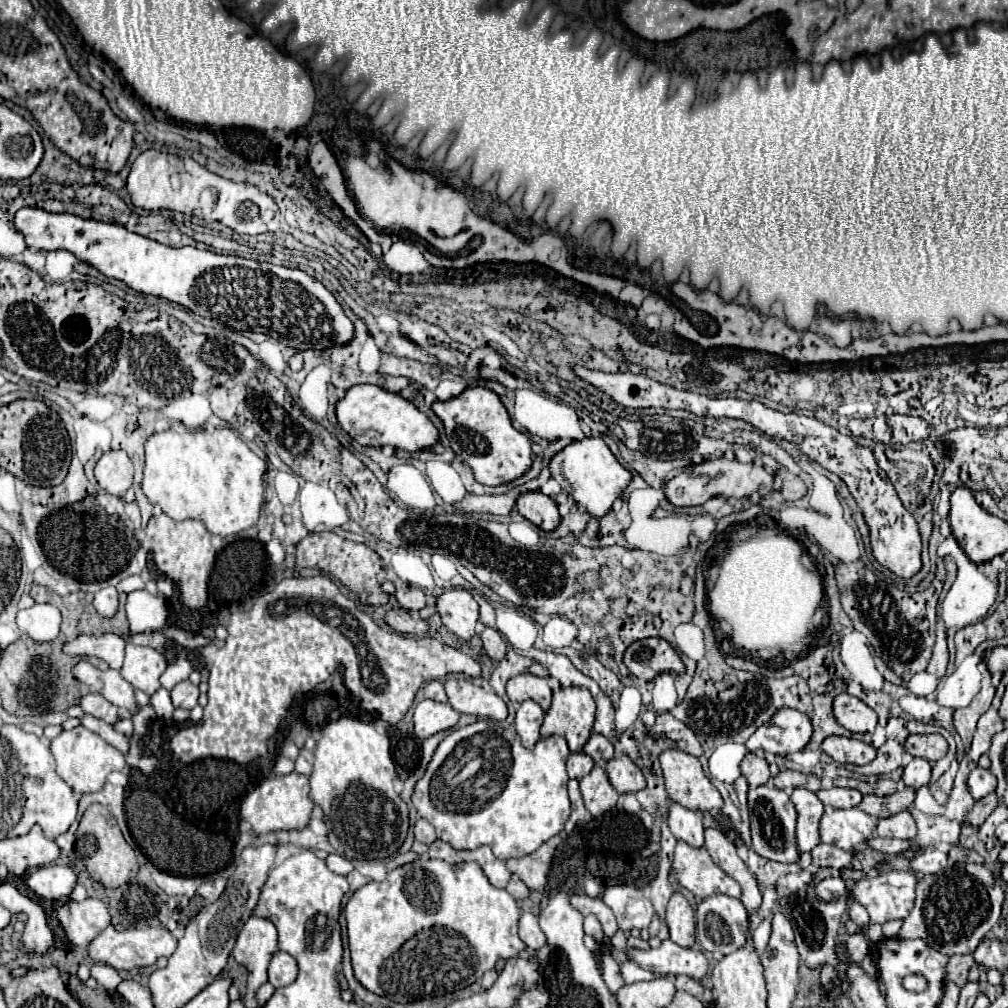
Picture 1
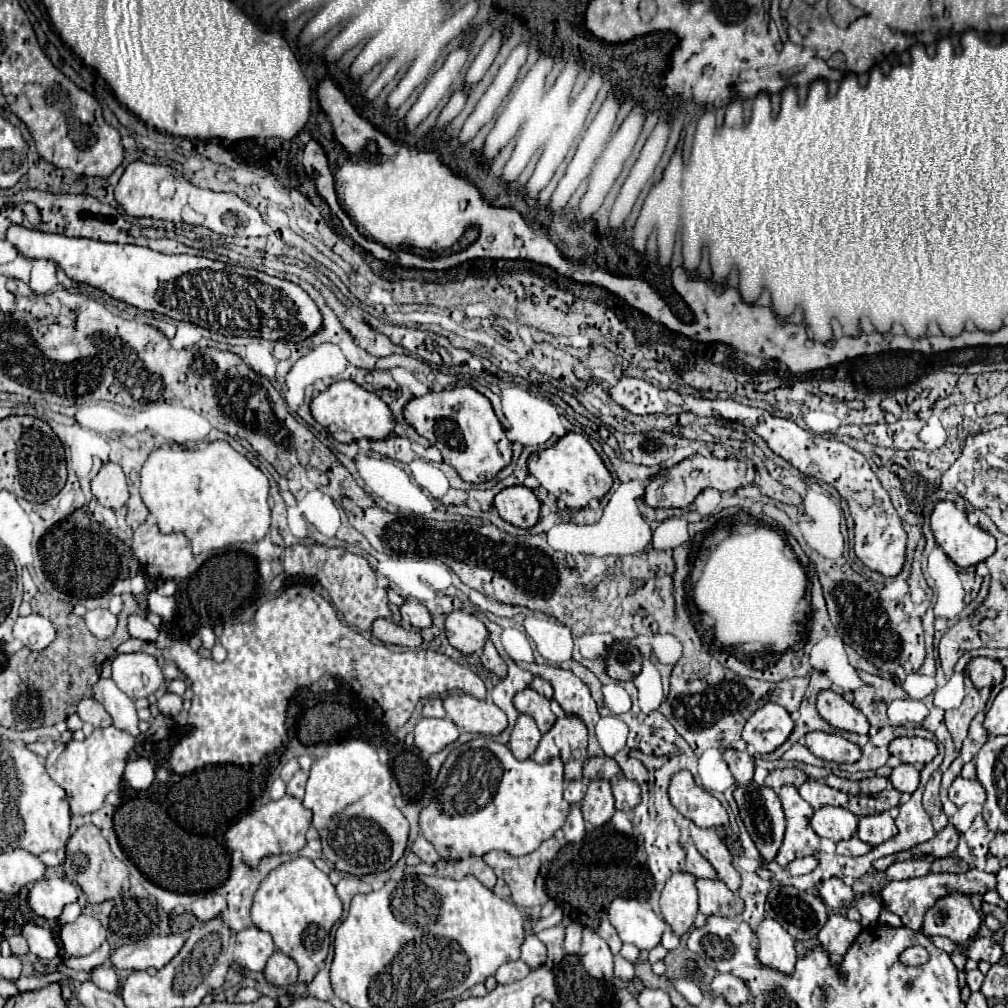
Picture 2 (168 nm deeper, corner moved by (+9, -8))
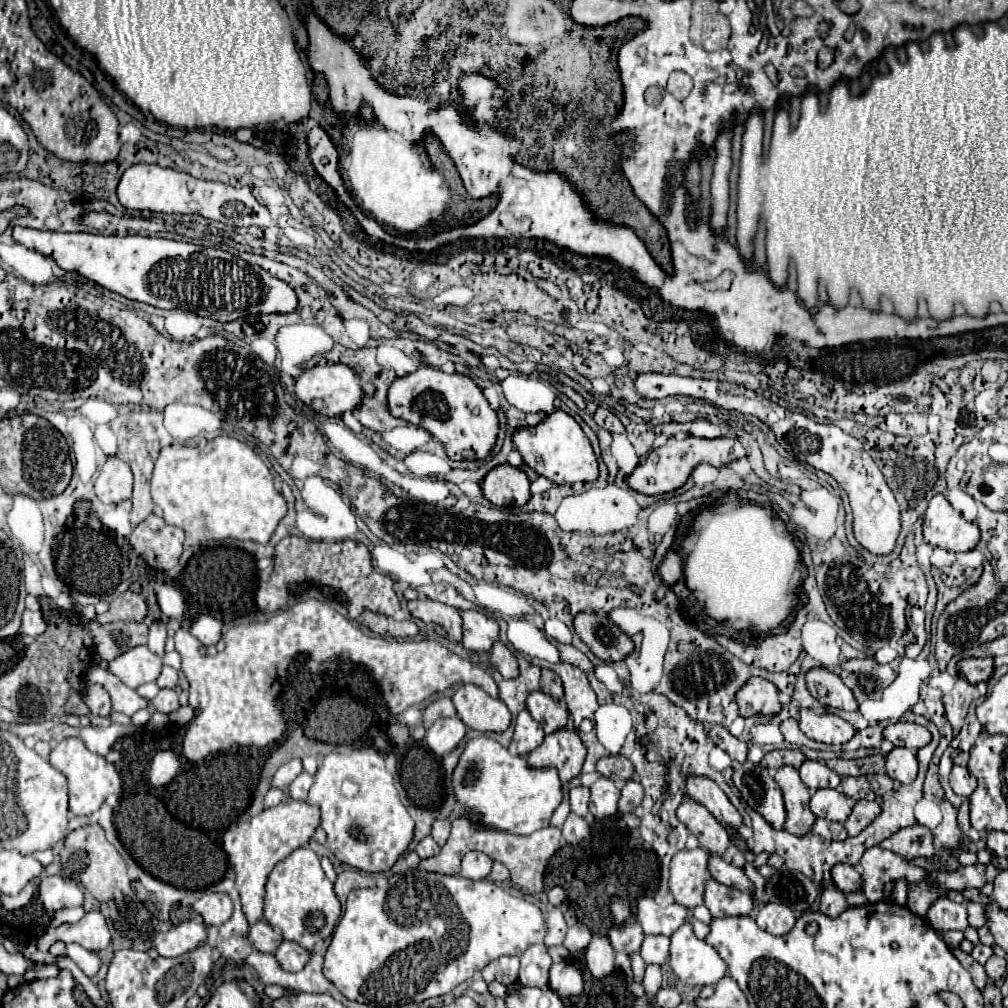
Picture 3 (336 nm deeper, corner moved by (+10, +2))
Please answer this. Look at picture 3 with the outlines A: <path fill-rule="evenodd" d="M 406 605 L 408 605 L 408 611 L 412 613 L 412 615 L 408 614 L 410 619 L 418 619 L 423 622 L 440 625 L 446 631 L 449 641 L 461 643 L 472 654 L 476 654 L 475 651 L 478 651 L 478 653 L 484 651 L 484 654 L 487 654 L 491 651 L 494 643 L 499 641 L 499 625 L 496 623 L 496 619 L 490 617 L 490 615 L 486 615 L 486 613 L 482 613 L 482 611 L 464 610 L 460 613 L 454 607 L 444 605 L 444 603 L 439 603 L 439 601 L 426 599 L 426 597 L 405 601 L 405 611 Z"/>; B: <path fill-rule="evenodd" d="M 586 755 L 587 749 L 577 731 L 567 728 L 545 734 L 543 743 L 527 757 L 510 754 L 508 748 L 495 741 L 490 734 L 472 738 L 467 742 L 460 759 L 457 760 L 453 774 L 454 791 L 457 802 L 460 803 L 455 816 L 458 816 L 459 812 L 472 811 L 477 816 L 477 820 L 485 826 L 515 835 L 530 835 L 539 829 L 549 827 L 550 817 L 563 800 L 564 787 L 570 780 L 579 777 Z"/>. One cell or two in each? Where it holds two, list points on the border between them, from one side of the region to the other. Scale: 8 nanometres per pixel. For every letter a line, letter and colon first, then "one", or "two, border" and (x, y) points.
A: two, border (461, 613), (462, 628), (461, 642)
B: two, border (526, 757), (526, 761), (530, 766), (552, 767), (557, 772), (564, 786)

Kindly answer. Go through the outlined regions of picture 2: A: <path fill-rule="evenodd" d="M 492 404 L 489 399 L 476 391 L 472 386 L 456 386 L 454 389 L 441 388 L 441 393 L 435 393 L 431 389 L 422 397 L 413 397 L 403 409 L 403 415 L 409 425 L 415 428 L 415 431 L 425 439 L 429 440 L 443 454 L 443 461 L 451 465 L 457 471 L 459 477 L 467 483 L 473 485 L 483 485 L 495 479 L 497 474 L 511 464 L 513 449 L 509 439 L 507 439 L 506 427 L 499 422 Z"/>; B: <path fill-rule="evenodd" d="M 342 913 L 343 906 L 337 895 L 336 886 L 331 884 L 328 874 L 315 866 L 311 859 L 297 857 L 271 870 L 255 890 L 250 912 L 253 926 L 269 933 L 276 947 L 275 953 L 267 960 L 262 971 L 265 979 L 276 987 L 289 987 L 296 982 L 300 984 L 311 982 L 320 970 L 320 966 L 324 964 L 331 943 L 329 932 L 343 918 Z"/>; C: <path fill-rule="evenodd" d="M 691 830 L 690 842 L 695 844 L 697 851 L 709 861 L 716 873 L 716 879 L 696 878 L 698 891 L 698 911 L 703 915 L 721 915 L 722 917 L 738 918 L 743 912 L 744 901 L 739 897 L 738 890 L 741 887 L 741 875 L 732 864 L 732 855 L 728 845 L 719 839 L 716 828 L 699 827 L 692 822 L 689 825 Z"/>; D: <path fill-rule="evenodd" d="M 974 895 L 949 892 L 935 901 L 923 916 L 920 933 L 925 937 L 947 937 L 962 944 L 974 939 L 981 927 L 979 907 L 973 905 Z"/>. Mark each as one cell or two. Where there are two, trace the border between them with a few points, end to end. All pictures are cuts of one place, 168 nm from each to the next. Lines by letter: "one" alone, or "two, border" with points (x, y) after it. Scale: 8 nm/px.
A: one
B: two, border (275, 950), (284, 953), (294, 962), (297, 967), (297, 981)
C: two, border (716, 878), (718, 877), (731, 890), (737, 892)
D: one

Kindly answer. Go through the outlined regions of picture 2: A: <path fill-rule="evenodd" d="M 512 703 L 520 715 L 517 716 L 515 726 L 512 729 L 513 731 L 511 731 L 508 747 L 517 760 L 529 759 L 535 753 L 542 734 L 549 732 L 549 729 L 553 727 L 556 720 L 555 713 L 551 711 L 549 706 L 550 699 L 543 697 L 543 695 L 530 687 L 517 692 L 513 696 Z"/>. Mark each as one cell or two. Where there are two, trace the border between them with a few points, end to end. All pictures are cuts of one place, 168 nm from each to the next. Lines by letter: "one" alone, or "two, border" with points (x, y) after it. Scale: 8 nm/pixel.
A: two, border (519, 713), (528, 714), (542, 733)

